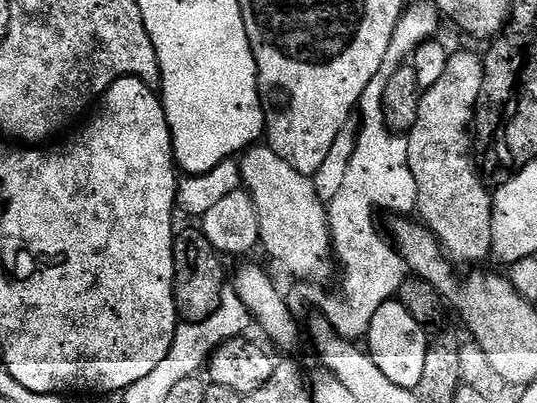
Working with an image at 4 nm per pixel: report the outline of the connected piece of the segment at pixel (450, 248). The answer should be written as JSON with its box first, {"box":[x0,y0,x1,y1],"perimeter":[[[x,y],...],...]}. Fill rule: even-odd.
{"box":[405,52,492,267],"perimeter":[[[452,52],[448,56],[441,79],[422,90],[417,123],[405,145],[413,179],[417,179],[417,213],[422,224],[431,230],[452,262],[464,261],[471,265],[467,267],[478,266],[478,261],[492,256],[492,194],[483,186],[484,178],[473,156],[473,122],[483,90],[483,62],[484,58],[475,53]]]}

